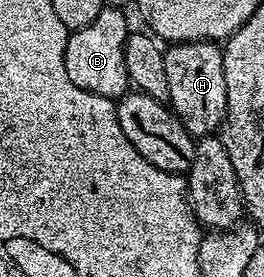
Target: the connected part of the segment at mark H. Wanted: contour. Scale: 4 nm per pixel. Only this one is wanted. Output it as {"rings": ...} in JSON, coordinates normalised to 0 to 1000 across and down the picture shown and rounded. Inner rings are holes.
{"rings":[[[799,148],[652,159],[629,184],[636,383],[735,495],[833,477],[860,394],[860,292],[845,256],[841,173]]]}

